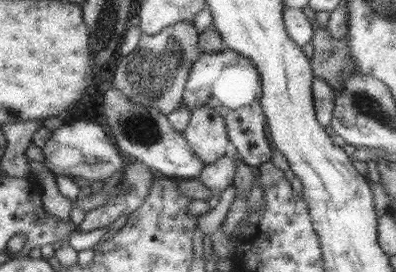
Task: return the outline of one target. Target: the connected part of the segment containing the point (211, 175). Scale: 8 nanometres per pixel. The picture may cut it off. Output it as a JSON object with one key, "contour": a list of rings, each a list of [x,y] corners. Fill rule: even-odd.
{"contour":[[[226,153],[214,163],[205,165],[196,178],[206,189],[210,189],[210,195],[219,196],[228,185],[233,183],[235,171],[234,159]]]}

